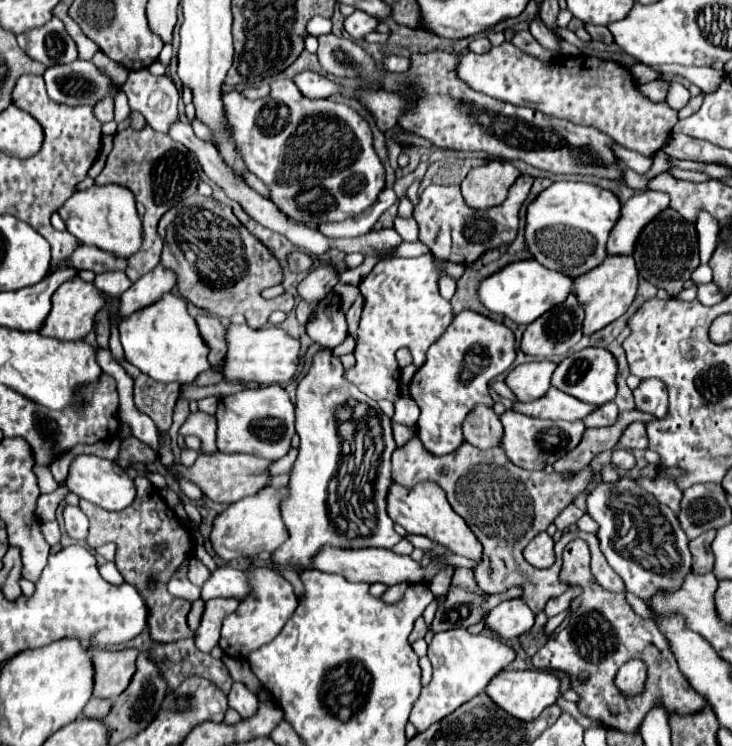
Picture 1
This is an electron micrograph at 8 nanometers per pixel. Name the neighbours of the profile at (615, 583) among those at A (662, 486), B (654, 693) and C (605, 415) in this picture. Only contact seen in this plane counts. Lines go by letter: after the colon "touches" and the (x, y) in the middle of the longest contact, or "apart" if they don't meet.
A: apart
B: touches (590, 567)
C: apart

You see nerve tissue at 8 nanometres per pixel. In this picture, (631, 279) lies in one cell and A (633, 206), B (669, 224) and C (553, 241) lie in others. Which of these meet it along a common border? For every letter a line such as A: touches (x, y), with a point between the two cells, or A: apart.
A: touches (620, 254)
B: touches (636, 264)
C: touches (591, 269)

